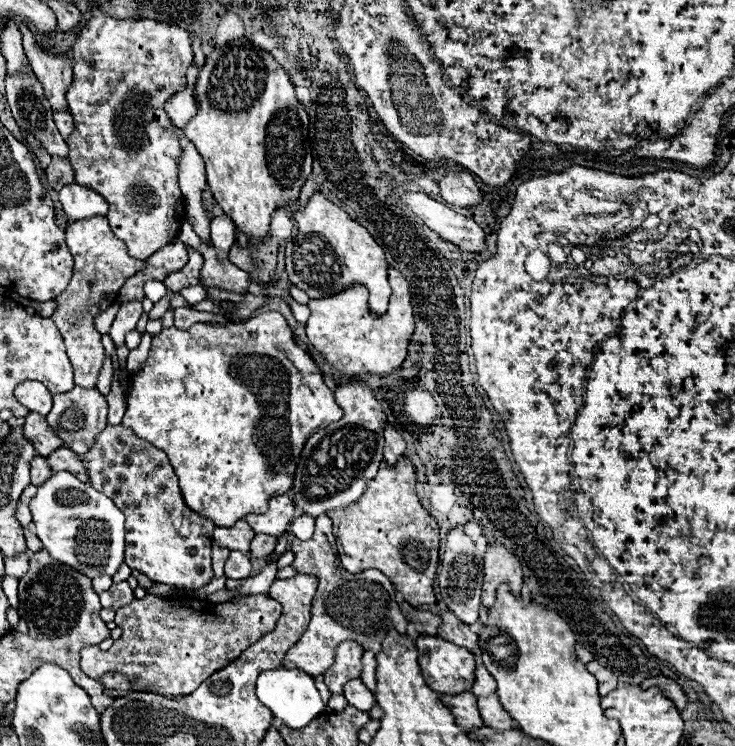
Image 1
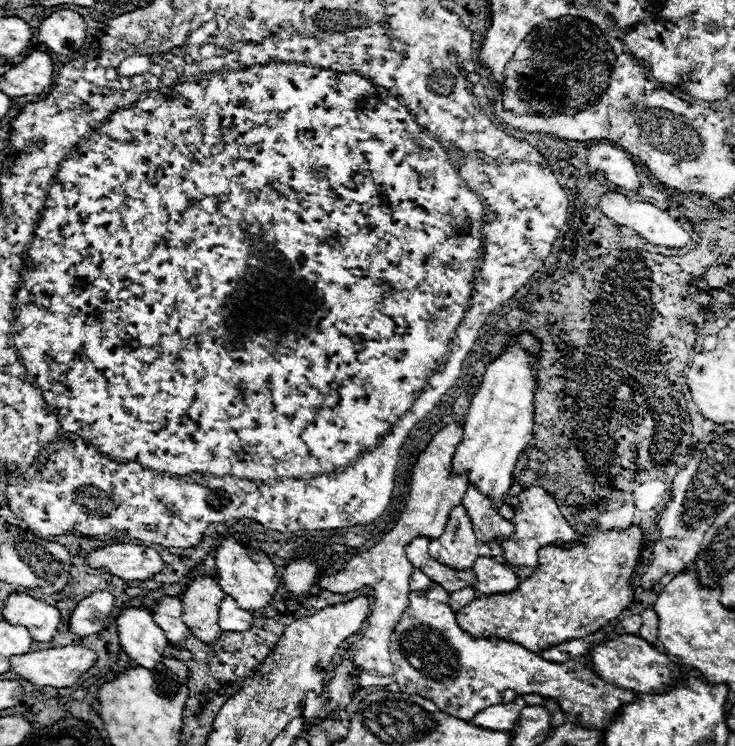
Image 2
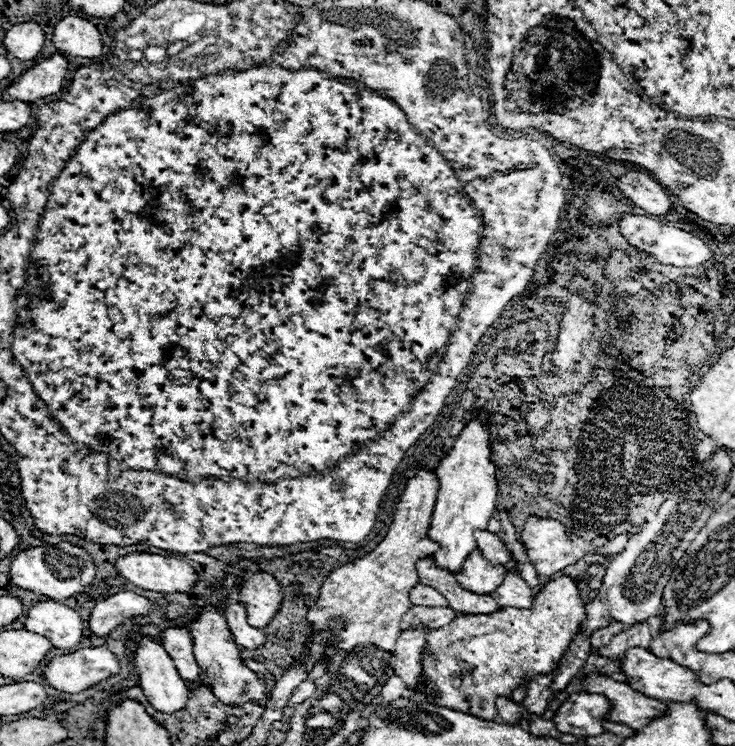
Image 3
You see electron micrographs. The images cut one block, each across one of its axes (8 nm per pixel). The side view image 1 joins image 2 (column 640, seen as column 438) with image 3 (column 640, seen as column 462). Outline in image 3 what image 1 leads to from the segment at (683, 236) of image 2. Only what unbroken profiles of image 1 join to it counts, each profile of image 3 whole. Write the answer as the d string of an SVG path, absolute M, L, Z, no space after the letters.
M630 214L630 216L622 216L620 218L620 232L622 236L632 244L636 246L638 250L644 250L648 254L652 254L658 262L662 264L668 264L668 266L676 266L676 268L698 268L702 266L704 262L712 260L712 250L696 236L692 236L690 232L684 232L680 228L674 228L674 226L666 226L662 220L654 220L654 218L648 218L648 216L636 216L636 214Z

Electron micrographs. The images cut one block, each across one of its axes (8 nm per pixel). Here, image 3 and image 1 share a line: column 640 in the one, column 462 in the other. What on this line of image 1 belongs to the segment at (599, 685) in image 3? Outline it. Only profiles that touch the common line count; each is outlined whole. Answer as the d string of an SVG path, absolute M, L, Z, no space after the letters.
M464 692L458 696L442 696L442 702L454 712L456 724L460 728L474 730L474 728L484 726L480 712L478 712L478 706L476 706L476 696L472 692Z

